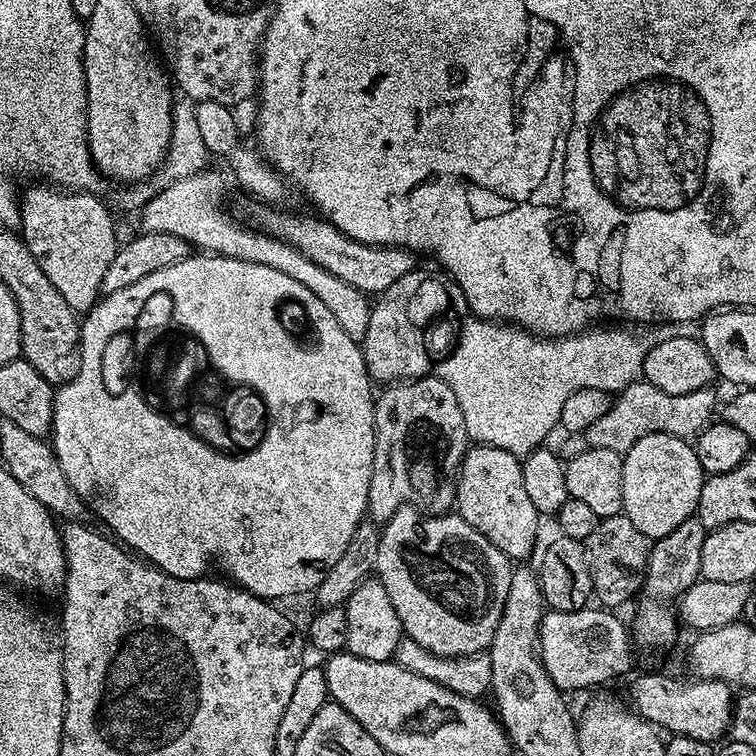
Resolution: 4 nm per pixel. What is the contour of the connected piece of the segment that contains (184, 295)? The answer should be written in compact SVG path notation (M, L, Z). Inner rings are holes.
M192 254L188 259L170 266L170 278L176 282L176 312L180 320L186 321L184 326L188 332L188 345L184 356L180 356L180 366L176 368L176 372L170 372L170 366L162 372L162 352L170 352L170 346L166 346L166 340L170 340L166 338L168 328L162 326L162 314L140 314L140 292L136 292L134 286L107 293L97 300L96 305L83 317L80 325L80 369L71 382L61 384L55 389L56 401L52 411L50 443L56 452L58 466L62 466L66 482L70 482L78 498L86 505L87 511L91 515L93 512L121 545L127 546L137 557L143 558L149 565L159 568L168 576L198 580L207 573L204 571L211 564L217 564L225 572L223 575L233 576L236 579L233 581L244 591L252 592L269 602L280 602L283 596L296 596L299 592L315 593L322 578L326 578L330 566L334 566L334 562L338 562L338 558L346 554L346 546L350 538L354 538L354 530L360 525L360 521L365 519L368 511L368 491L376 437L376 409L374 391L372 392L374 384L368 375L361 345L342 330L338 319L334 318L317 295L289 275L266 265L215 254ZM280 296L289 296L294 303L304 307L304 312L316 331L316 344L299 344L284 329L283 322L276 317L276 303L279 302ZM132 306L138 308L138 322L134 324ZM239 380L256 384L256 388L260 388L260 392L268 396L268 404L272 404L272 432L268 432L268 440L264 440L264 448L260 448L256 456L248 456L248 460L220 460L220 456L212 456L208 448L200 448L201 437L196 433L196 419L204 416L204 384L227 386L238 384Z

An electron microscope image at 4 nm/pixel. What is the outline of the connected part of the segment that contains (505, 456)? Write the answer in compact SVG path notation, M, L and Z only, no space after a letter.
M476 444L469 447L468 453L464 455L464 461L460 463L458 475L456 477L456 503L455 511L478 534L482 534L502 554L506 554L513 562L524 562L532 552L532 547L536 544L536 535L540 532L542 517L539 512L534 510L534 502L530 502L526 495L526 485L522 483L522 460L521 457L510 454L506 450L498 450L489 444Z

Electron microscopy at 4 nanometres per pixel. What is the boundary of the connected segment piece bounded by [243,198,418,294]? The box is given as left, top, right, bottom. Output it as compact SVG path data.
M255 198L245 199L243 219L253 229L268 236L280 239L296 247L310 262L316 263L323 270L334 274L342 282L348 283L365 294L379 294L393 285L398 278L418 267L417 253L411 248L393 248L379 244L363 244L338 230L329 220L319 215L295 216L292 212L283 212L280 206L269 206Z

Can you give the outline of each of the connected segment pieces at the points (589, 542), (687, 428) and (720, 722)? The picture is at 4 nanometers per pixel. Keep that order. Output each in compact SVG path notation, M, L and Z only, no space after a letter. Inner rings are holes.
M621 514L601 518L598 526L594 526L593 532L582 543L588 551L595 599L608 610L619 609L619 604L626 603L628 599L631 601L639 593L642 573L648 567L648 537L642 534L642 530L638 530L638 526L634 526L634 522L630 522L628 516Z
M641 378L623 388L613 399L610 410L602 414L602 418L590 422L590 426L582 434L582 440L585 440L583 443L589 448L614 450L623 454L631 450L638 438L646 438L646 434L670 434L680 440L694 438L713 419L716 396L712 391L711 387L706 387L690 394L666 394L658 390L658 386Z
M640 676L632 684L631 707L643 720L649 720L657 729L665 728L665 733L698 738L707 744L723 741L728 736L728 727L732 721L733 689L725 680L696 678L693 681L693 684L683 684L682 681L675 680L672 676Z

